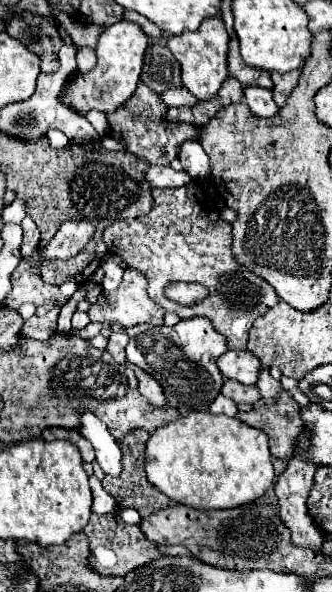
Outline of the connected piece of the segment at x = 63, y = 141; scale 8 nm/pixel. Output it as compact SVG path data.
M53 129L53 131L49 131L49 133L47 133L47 139L49 139L49 143L51 143L51 147L57 147L57 149L61 149L61 147L65 147L65 145L69 143L69 139L67 139L67 135L65 135L63 131L57 131L57 129Z

